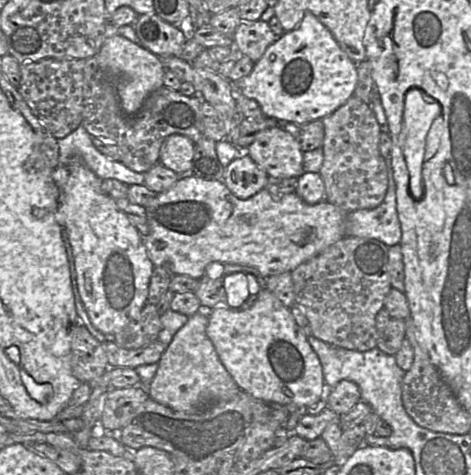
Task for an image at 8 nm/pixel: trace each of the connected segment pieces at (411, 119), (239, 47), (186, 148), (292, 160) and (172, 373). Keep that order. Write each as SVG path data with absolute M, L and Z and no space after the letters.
M411 88L405 95L403 127L400 137L413 142L426 141L426 132L441 114L441 105L418 88Z
M259 19L241 21L233 34L233 39L234 48L238 53L257 62L278 37L271 30L269 23Z
M171 134L162 143L159 162L180 176L192 169L194 142L181 134Z
M276 126L261 131L255 138L255 140L247 147L240 148L245 149L245 152L251 157L251 159L267 173L268 176L274 178L298 178L303 171L303 151L299 142L282 126Z
M202 309L190 316L174 335L158 362L154 378L148 387L144 387L152 400L176 411L197 413L213 403L229 401L242 391L220 361L206 334L208 312Z

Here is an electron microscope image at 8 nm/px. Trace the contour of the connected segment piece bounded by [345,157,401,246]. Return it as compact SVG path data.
M391 157L385 158L388 187L382 203L373 209L347 213L345 235L370 238L393 246L401 241L401 226L396 209L396 192Z

